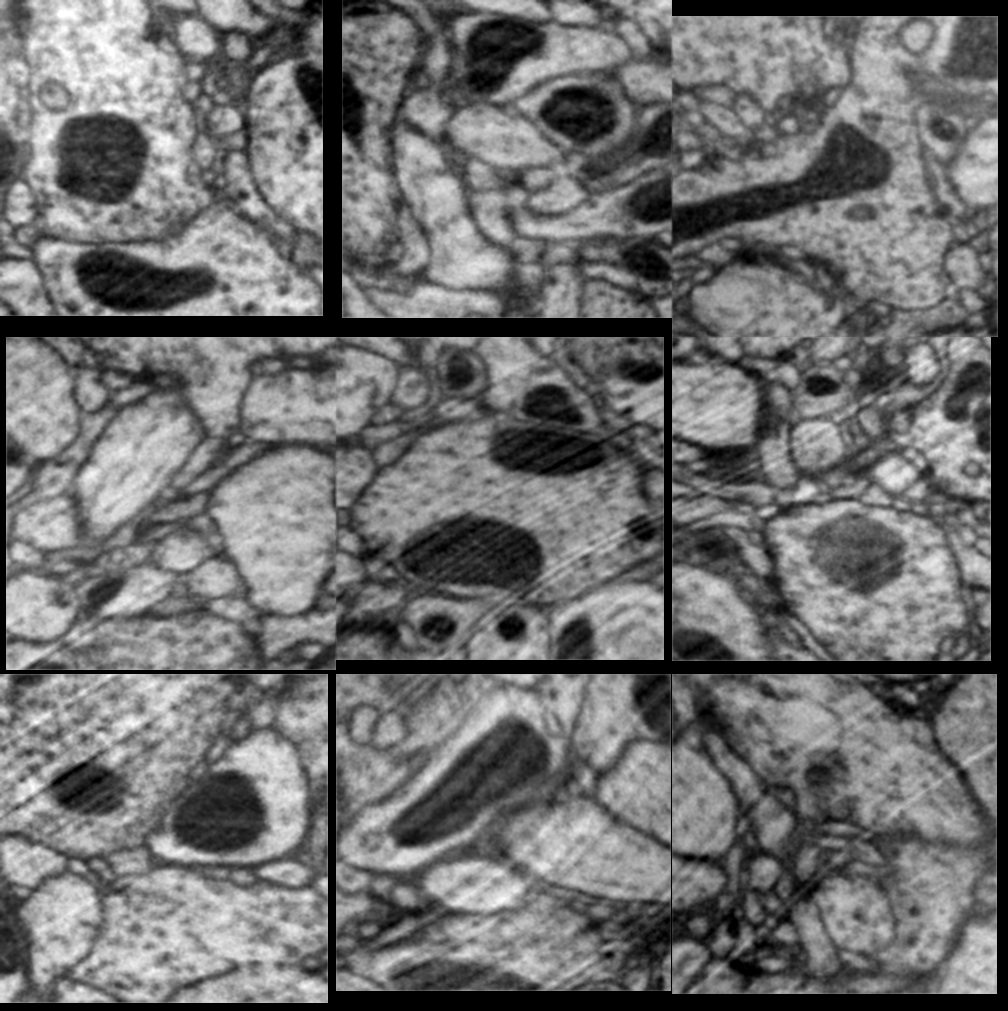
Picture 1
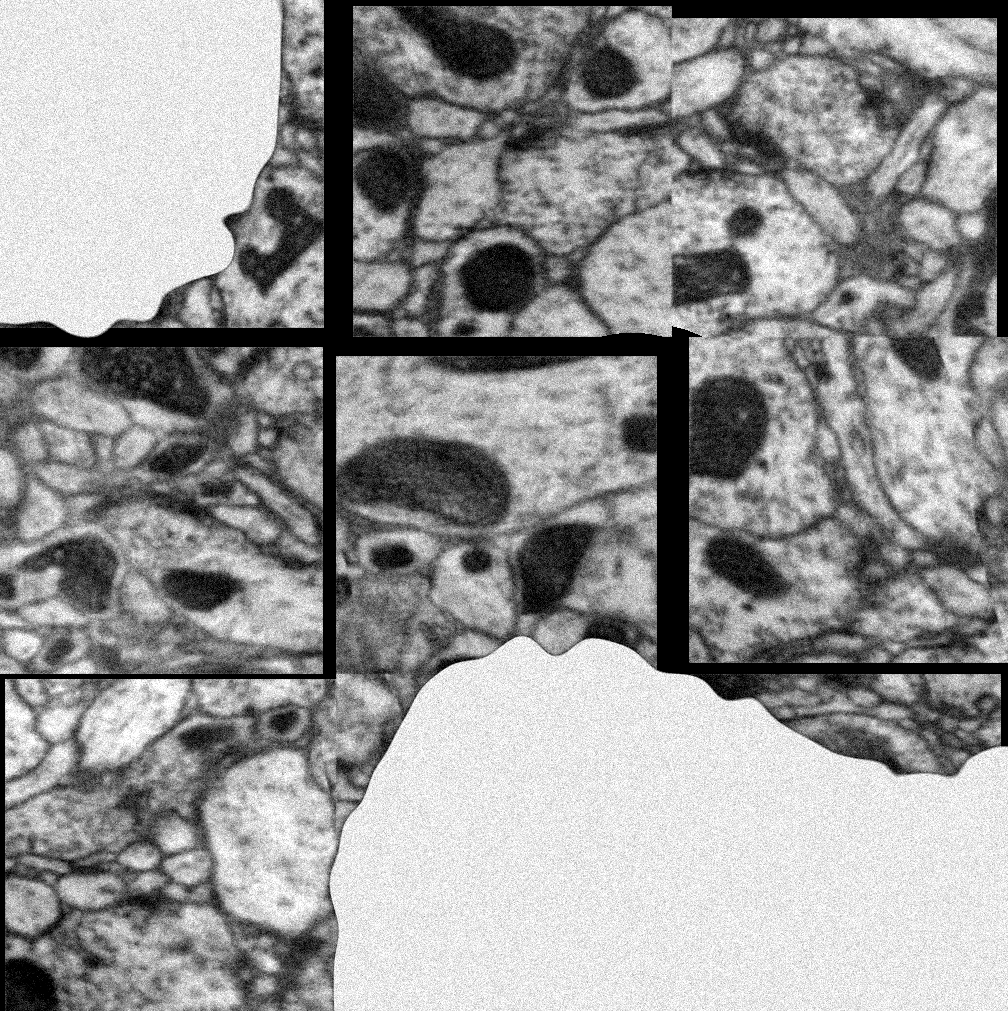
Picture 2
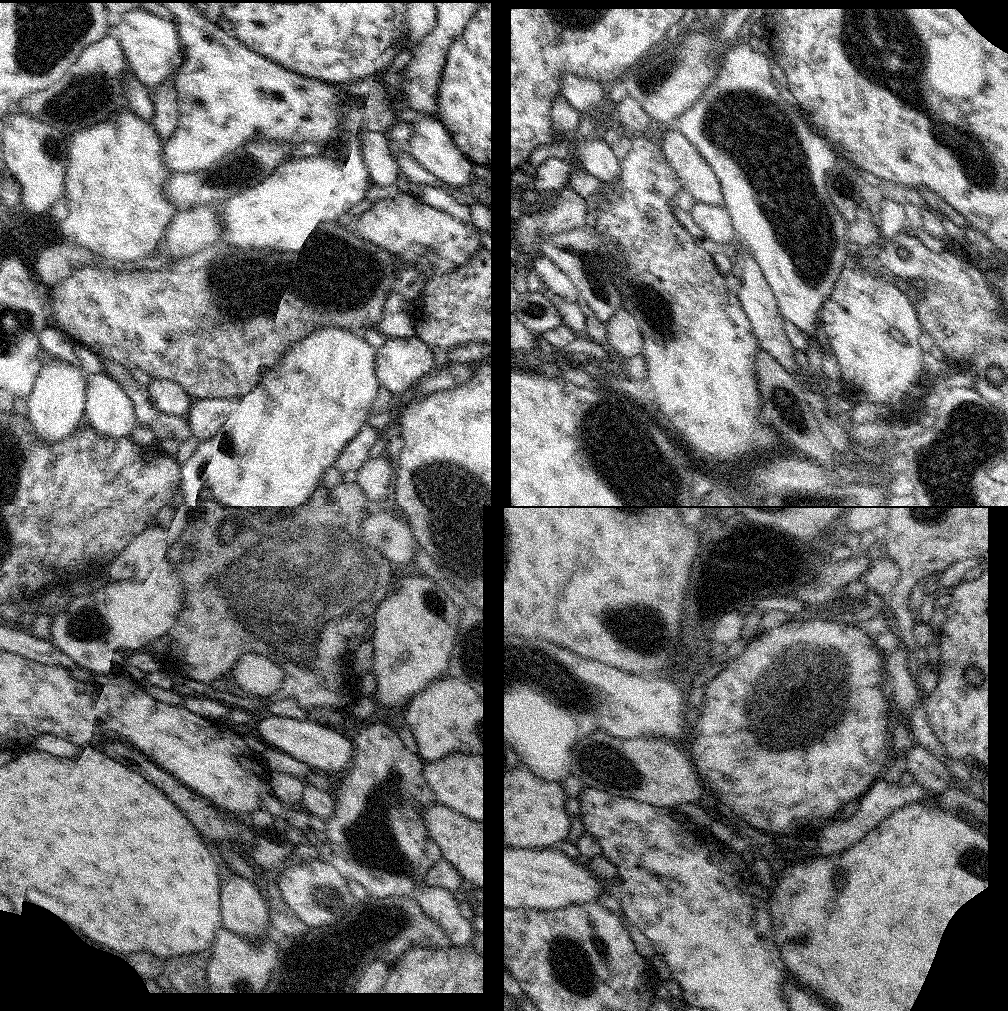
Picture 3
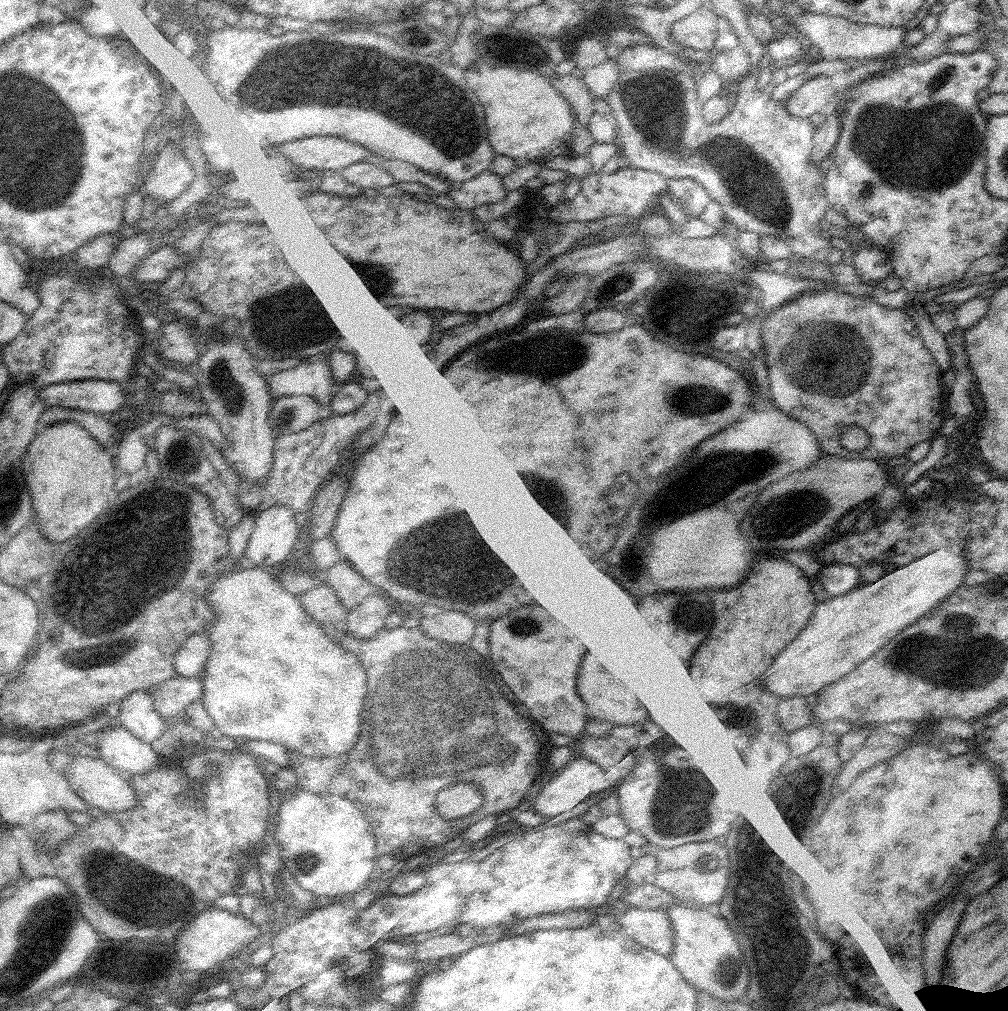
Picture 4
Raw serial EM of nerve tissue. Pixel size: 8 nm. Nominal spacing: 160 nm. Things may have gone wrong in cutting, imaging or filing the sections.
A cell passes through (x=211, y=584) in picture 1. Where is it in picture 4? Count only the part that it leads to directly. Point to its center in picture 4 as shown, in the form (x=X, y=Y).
(x=195, y=655)

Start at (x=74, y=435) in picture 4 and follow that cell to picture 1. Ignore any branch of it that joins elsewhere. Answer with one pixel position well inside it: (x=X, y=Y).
(x=134, y=459)

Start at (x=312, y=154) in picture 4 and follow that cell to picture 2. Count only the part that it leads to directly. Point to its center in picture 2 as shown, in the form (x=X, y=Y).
(x=63, y=400)

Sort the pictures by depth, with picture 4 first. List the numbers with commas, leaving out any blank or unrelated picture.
4, 3, 2, 1

